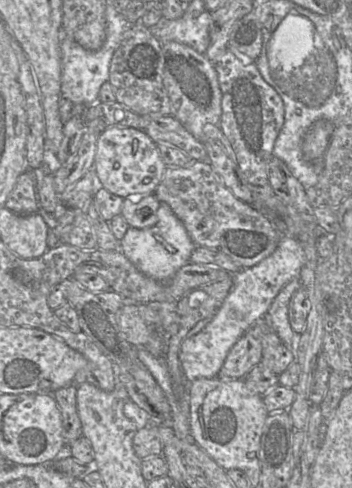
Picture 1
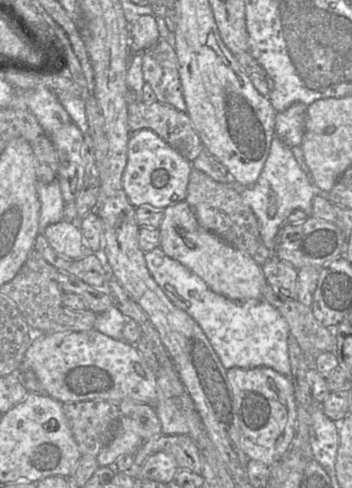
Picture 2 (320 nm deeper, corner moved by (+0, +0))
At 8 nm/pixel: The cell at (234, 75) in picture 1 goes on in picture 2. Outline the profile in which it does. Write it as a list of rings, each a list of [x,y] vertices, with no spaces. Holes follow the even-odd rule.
[[[295,102],[275,119],[275,137],[290,147],[301,145],[305,130],[306,109],[303,103]]]

